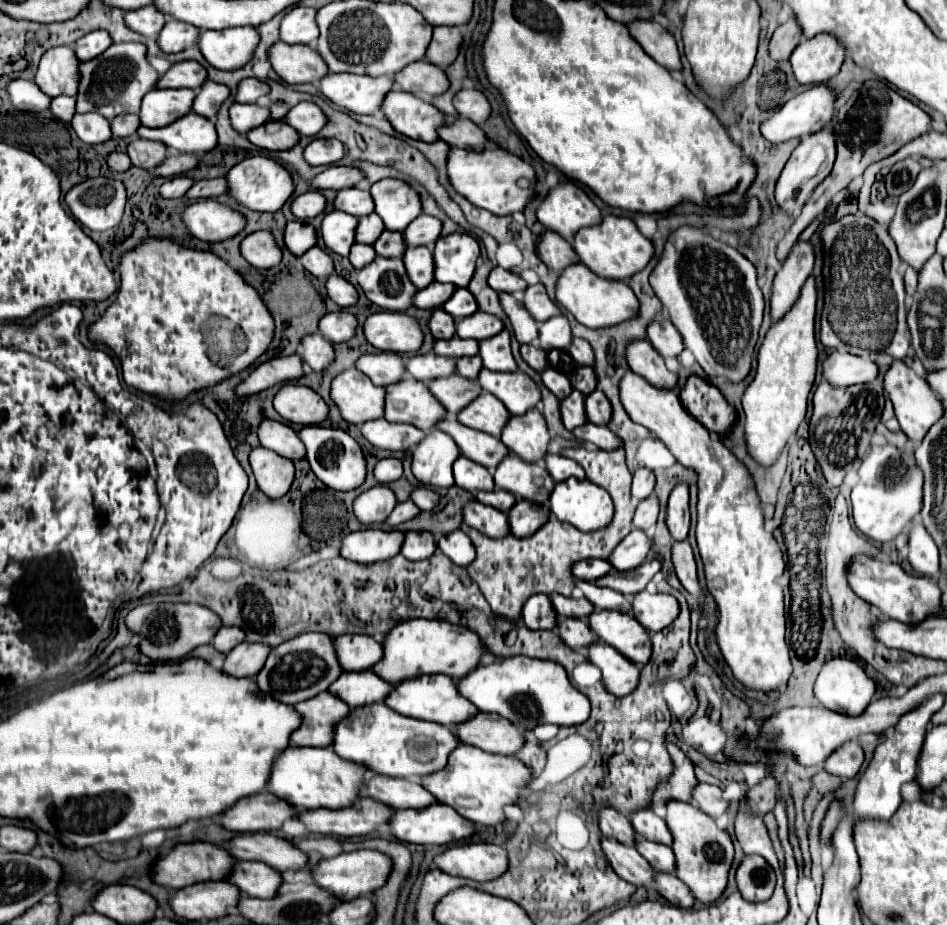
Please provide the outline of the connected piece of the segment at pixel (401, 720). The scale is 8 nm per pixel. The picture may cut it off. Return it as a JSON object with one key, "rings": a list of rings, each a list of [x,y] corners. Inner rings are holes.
{"rings":[[[372,703],[352,709],[350,717],[336,725],[334,735],[334,751],[340,757],[364,763],[376,773],[388,777],[404,777],[412,781],[420,781],[428,773],[444,769],[456,745],[460,745],[460,741],[456,741],[456,733],[452,733],[450,727],[432,721],[404,717],[394,709],[388,709],[388,705],[384,703]]]}

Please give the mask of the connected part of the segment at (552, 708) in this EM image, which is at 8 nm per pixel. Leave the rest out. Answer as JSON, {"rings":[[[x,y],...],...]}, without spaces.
{"rings":[[[504,657],[500,663],[492,661],[486,665],[478,665],[472,673],[462,677],[458,681],[460,693],[470,699],[480,711],[486,713],[498,713],[518,725],[522,731],[532,731],[536,725],[552,723],[558,727],[570,727],[570,725],[582,725],[590,717],[590,701],[584,693],[580,693],[568,679],[566,669],[556,661],[544,661],[544,659],[532,659],[532,657]]]}

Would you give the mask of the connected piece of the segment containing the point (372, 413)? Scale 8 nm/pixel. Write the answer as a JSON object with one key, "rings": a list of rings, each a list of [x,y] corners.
{"rings":[[[356,367],[336,375],[330,395],[348,423],[360,425],[384,415],[384,387],[372,385]]]}

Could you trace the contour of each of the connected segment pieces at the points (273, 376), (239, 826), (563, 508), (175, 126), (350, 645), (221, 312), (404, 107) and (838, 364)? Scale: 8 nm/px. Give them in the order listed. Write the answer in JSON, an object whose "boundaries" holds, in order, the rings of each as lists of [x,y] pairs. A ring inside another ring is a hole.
{"boundaries":[[[[288,355],[288,357],[278,357],[262,363],[256,367],[250,377],[238,385],[236,393],[238,395],[252,395],[258,391],[264,391],[268,387],[274,387],[278,383],[288,383],[294,379],[304,377],[304,361],[300,361],[300,355]]],[[[258,793],[240,799],[234,807],[224,811],[222,825],[234,833],[280,831],[286,819],[296,819],[296,809],[280,801],[274,793]]],[[[566,479],[558,483],[552,491],[550,503],[556,519],[570,523],[584,533],[608,527],[614,515],[610,495],[590,481]]],[[[188,113],[174,121],[172,125],[150,129],[150,127],[138,127],[138,137],[152,139],[152,141],[164,141],[168,147],[194,153],[194,151],[210,151],[218,145],[218,135],[210,119],[200,117],[198,113]]],[[[340,635],[336,637],[336,655],[346,671],[370,669],[382,655],[382,643],[368,635]]],[[[148,237],[148,239],[144,239],[140,245],[136,245],[134,249],[124,251],[124,255],[120,257],[120,267],[118,267],[118,271],[120,271],[120,287],[118,287],[116,303],[112,303],[112,305],[106,309],[106,313],[104,313],[98,321],[94,321],[92,325],[86,327],[86,337],[88,337],[90,343],[102,343],[102,345],[106,345],[106,347],[112,347],[112,349],[116,351],[118,359],[120,359],[122,377],[124,377],[126,385],[130,385],[130,387],[134,387],[134,389],[138,389],[138,391],[142,391],[142,393],[154,395],[154,397],[158,397],[158,399],[162,399],[162,401],[182,401],[182,399],[186,399],[190,393],[196,393],[196,391],[200,391],[200,389],[212,387],[212,385],[218,385],[220,381],[228,379],[230,375],[248,369],[248,367],[268,349],[268,345],[272,343],[274,319],[272,319],[272,313],[268,313],[266,305],[262,303],[262,297],[256,293],[256,289],[252,289],[252,285],[248,285],[248,283],[244,281],[244,277],[242,277],[236,269],[232,269],[228,263],[224,263],[224,259],[220,259],[218,255],[214,255],[214,253],[210,253],[210,251],[186,249],[186,247],[182,247],[182,245],[178,245],[178,243],[170,241],[170,239]],[[232,321],[246,333],[246,337],[248,337],[248,349],[246,349],[244,333],[238,335],[236,325],[234,325]],[[208,349],[224,349],[226,355],[230,355],[228,361],[232,361],[232,357],[236,357],[236,359],[234,359],[234,363],[228,365],[228,367],[218,367],[218,365],[214,365],[214,363],[210,361],[210,357],[206,355]]],[[[390,91],[384,99],[382,111],[396,131],[412,139],[436,141],[440,139],[436,129],[440,125],[448,125],[440,109],[406,91]]],[[[834,351],[824,361],[824,379],[834,387],[870,383],[878,377],[878,371],[880,369],[874,361],[846,351]]]]}

